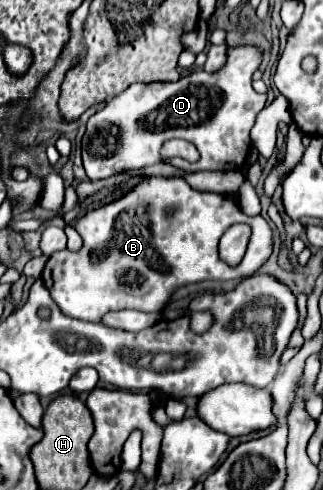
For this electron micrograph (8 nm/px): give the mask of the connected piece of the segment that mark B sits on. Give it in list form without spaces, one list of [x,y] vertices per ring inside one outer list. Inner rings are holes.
[[[145,177],[143,183],[139,183],[137,187],[133,187],[133,189],[131,189],[129,193],[125,193],[121,199],[117,199],[117,201],[113,201],[113,203],[109,203],[109,205],[103,205],[103,207],[99,207],[99,209],[87,211],[83,217],[79,217],[79,219],[75,221],[75,229],[77,229],[77,233],[81,233],[81,237],[83,237],[83,249],[81,249],[79,253],[71,253],[71,251],[67,251],[67,249],[53,253],[53,255],[49,257],[49,261],[47,261],[47,265],[45,265],[41,277],[42,280],[45,281],[45,287],[49,293],[51,293],[51,297],[55,299],[55,303],[57,303],[67,315],[71,315],[71,317],[75,317],[75,319],[83,319],[83,321],[93,321],[93,323],[101,321],[101,317],[103,317],[105,313],[109,313],[109,311],[119,311],[119,309],[139,309],[139,311],[147,311],[147,313],[149,313],[149,311],[161,313],[161,311],[165,309],[167,301],[171,299],[171,295],[173,295],[181,285],[191,285],[191,283],[195,283],[195,281],[207,281],[207,279],[229,281],[229,279],[237,279],[237,277],[249,277],[249,275],[253,275],[253,273],[267,261],[267,257],[271,255],[271,229],[269,229],[269,225],[267,225],[267,221],[265,221],[263,217],[247,217],[247,215],[239,209],[237,201],[231,199],[229,195],[217,195],[217,193],[195,191],[193,187],[189,187],[189,185],[187,185],[183,179],[179,179],[179,177]],[[169,207],[173,209],[171,215],[167,215],[167,209],[169,209]],[[235,223],[247,223],[247,225],[251,227],[251,237],[249,237],[247,253],[245,253],[245,257],[241,259],[241,263],[239,263],[237,267],[229,267],[225,261],[219,259],[219,255],[217,255],[217,243],[219,243],[219,237],[225,233],[225,229],[229,229],[229,227],[235,225]]]

